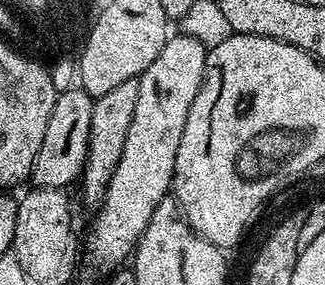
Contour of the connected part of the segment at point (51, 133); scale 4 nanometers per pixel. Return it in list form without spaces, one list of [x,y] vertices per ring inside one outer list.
[[[79,86],[73,90],[61,89],[56,95],[56,107],[50,112],[50,124],[46,124],[46,136],[42,136],[42,148],[34,160],[30,179],[33,187],[64,190],[75,183],[83,173],[88,156],[90,118],[94,99]]]

